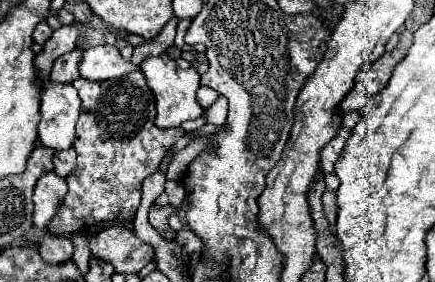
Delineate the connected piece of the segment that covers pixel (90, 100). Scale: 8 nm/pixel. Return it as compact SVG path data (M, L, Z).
M135 70L123 78L117 80L105 80L105 82L91 82L85 78L77 78L73 86L79 90L81 96L81 116L77 122L77 136L73 142L73 148L77 152L77 168L67 176L69 192L59 206L57 214L47 224L47 230L57 236L69 236L73 232L85 230L89 226L111 222L111 224L125 224L133 218L135 210L139 208L141 200L141 184L143 180L159 170L159 164L167 150L185 134L183 130L169 128L161 130L155 126L155 96L151 88L145 82L145 76L141 70Z

